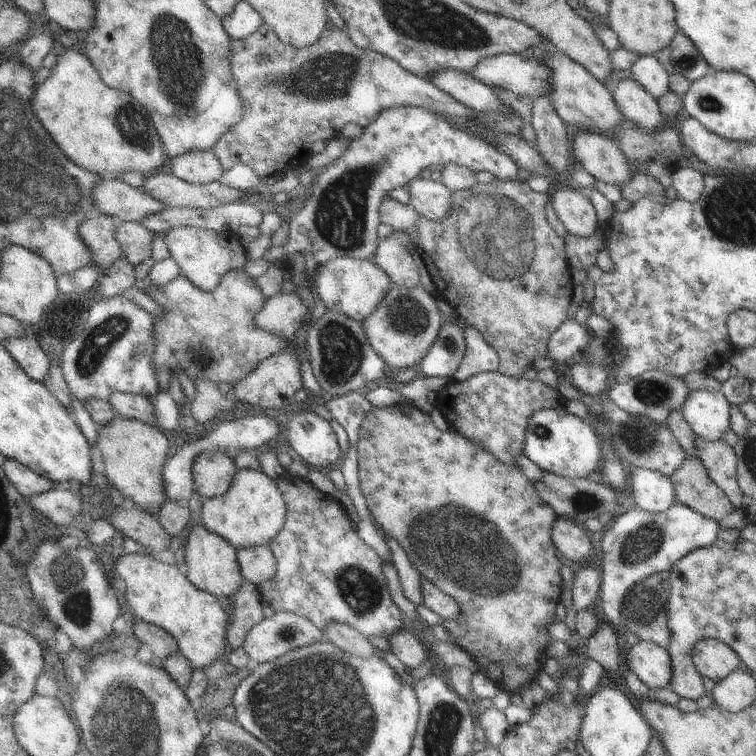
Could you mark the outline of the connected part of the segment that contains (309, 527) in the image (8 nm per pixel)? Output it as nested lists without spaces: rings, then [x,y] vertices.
[[[286,472],[286,474],[277,477],[274,480],[277,485],[278,491],[282,494],[283,500],[285,501],[285,524],[282,531],[272,540],[270,548],[274,554],[275,560],[277,561],[277,572],[273,580],[268,580],[262,582],[259,585],[259,592],[262,596],[264,605],[269,605],[276,612],[289,611],[298,615],[303,615],[305,618],[308,618],[320,631],[324,630],[333,623],[341,623],[347,626],[350,626],[352,629],[358,630],[363,636],[383,636],[387,640],[391,637],[394,637],[398,632],[404,630],[403,619],[402,619],[402,610],[394,603],[392,599],[392,594],[389,590],[389,585],[384,575],[383,570],[383,561],[380,559],[380,556],[369,548],[357,534],[358,524],[354,523],[351,520],[351,516],[344,511],[343,504],[335,498],[334,495],[326,494],[316,490],[310,483],[307,483],[307,480],[300,478],[298,476],[291,476]]]

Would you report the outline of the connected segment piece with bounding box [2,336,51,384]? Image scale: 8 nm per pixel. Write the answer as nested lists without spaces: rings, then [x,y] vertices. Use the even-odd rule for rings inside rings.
[[[34,338],[9,339],[2,343],[24,373],[34,381],[44,383],[48,377],[51,361]]]

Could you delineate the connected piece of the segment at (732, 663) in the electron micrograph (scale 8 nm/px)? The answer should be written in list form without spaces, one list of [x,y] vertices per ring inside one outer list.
[[[710,636],[696,644],[691,658],[698,673],[720,683],[740,668],[741,658],[721,637]]]

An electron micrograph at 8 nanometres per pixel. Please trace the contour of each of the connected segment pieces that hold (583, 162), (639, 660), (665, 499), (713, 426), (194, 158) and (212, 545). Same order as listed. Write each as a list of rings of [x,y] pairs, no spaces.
[[[578,131],[573,150],[576,165],[586,169],[596,181],[620,187],[633,178],[630,162],[610,135]]]
[[[639,640],[631,645],[627,664],[643,684],[652,689],[666,689],[673,676],[673,665],[668,650],[654,642]]]
[[[634,468],[629,483],[637,509],[650,513],[666,513],[677,503],[673,483],[660,472]]]
[[[720,390],[692,391],[681,414],[695,437],[707,442],[723,440],[730,429],[731,405]]]
[[[211,149],[185,153],[170,161],[173,176],[196,185],[220,181],[226,172]]]
[[[202,522],[194,527],[185,539],[186,564],[188,565],[185,576],[188,581],[198,590],[210,593],[216,598],[235,596],[245,580],[238,566],[237,551],[220,536],[208,533]]]

